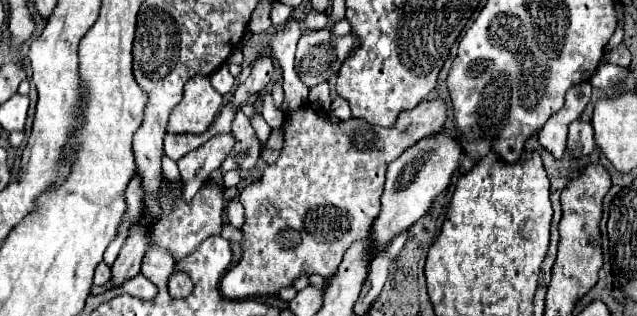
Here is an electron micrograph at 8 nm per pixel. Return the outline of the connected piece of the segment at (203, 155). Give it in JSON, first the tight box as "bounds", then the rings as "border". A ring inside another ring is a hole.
{"bounds":[177,132,235,202],"border":[[[229,132],[219,134],[219,136],[213,136],[207,144],[199,146],[195,152],[187,152],[183,158],[177,160],[181,180],[183,180],[181,198],[185,202],[189,202],[197,194],[199,186],[203,186],[203,182],[209,180],[211,172],[221,166],[221,162],[231,152],[233,144],[235,144],[235,138]]]}

